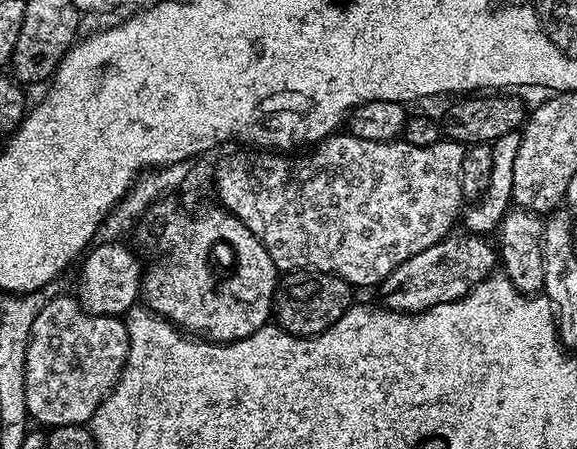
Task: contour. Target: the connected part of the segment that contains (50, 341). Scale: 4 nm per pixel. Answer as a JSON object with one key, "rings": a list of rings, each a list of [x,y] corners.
{"rings":[[[76,296],[49,297],[35,316],[26,342],[25,391],[28,416],[44,427],[85,425],[95,415],[99,403],[112,391],[129,354],[129,326],[121,317],[89,313]]]}

